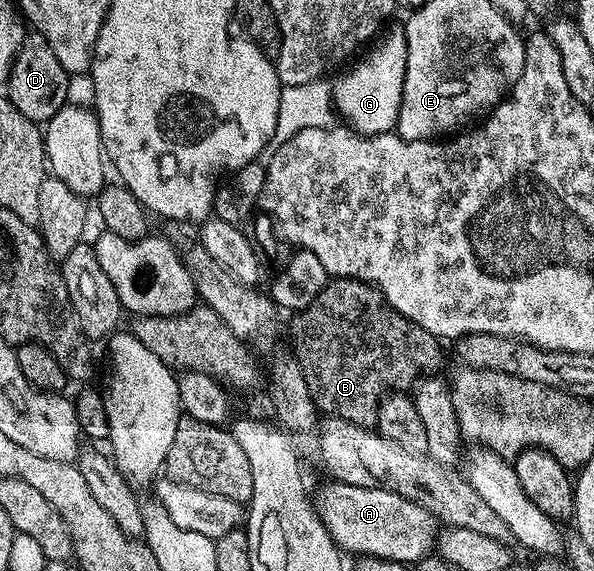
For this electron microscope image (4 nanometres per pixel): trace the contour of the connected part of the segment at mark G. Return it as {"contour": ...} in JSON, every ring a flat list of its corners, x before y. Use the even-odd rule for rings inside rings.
{"contour":[[388,28,366,50,368,53,348,73,341,74,337,79,334,78,331,86,331,96,335,99,338,116,342,120,344,117,347,120,344,122,354,129,356,133,370,135,392,132,399,118,401,91,405,85,407,40,402,28,390,29]]}

